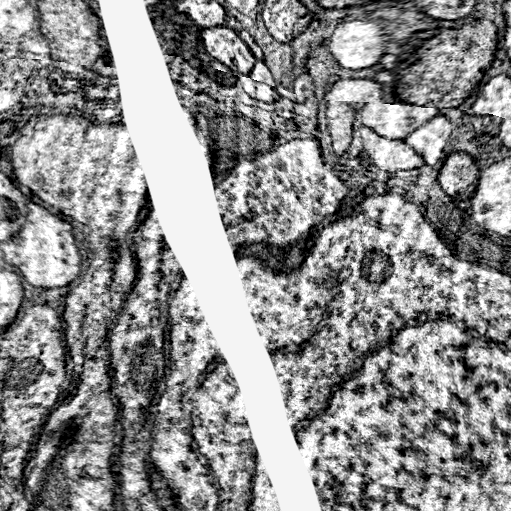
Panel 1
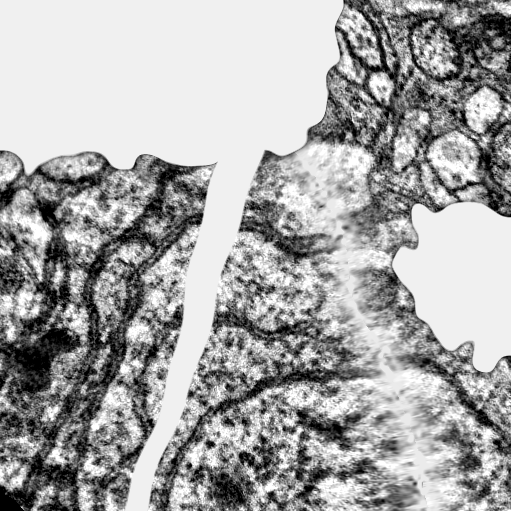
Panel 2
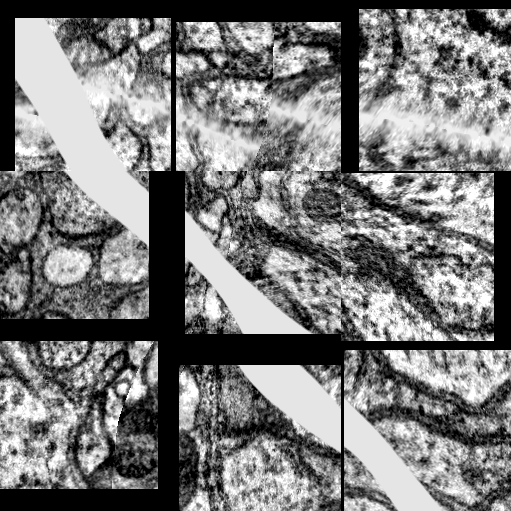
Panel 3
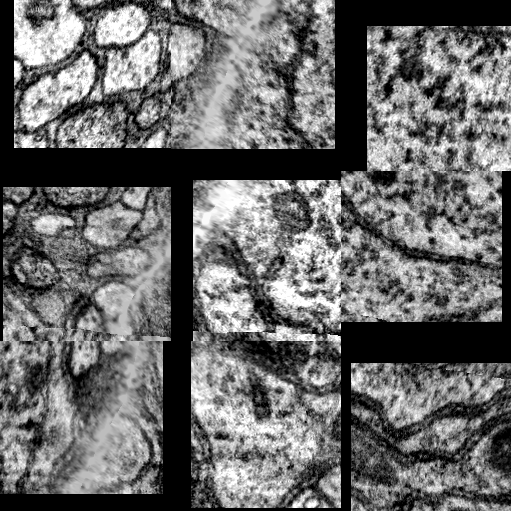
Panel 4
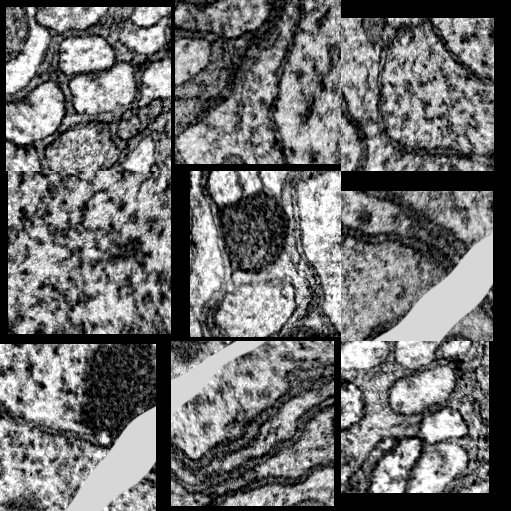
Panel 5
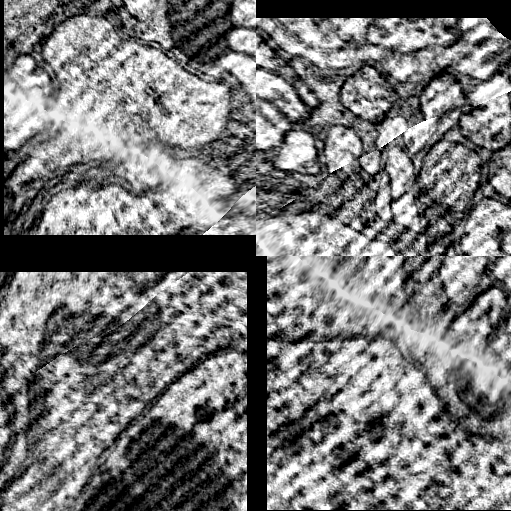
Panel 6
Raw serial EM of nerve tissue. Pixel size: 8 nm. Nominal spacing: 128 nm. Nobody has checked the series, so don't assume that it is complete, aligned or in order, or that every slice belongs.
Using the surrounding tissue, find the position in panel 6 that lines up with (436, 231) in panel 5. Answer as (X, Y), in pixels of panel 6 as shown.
(104, 193)

